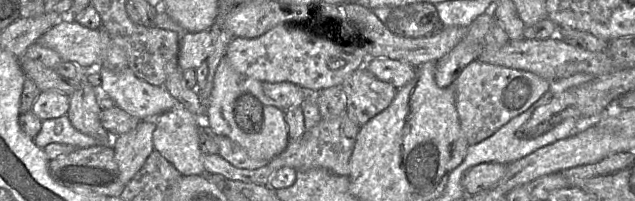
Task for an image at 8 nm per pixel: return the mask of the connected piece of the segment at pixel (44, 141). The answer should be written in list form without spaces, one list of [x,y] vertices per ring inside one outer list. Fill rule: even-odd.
[[[66,115],[43,120],[33,142],[41,149],[51,143],[71,145],[75,148],[88,148],[98,144],[93,137],[75,129]]]

